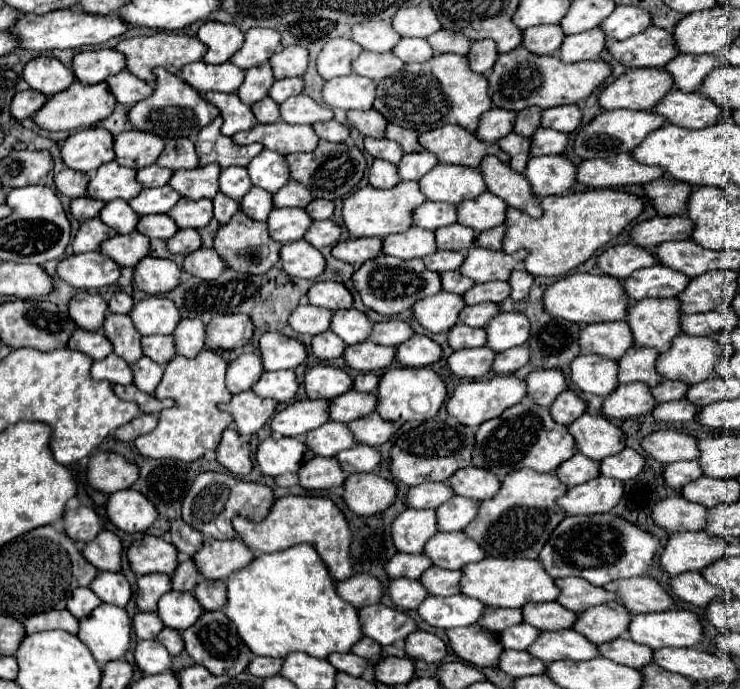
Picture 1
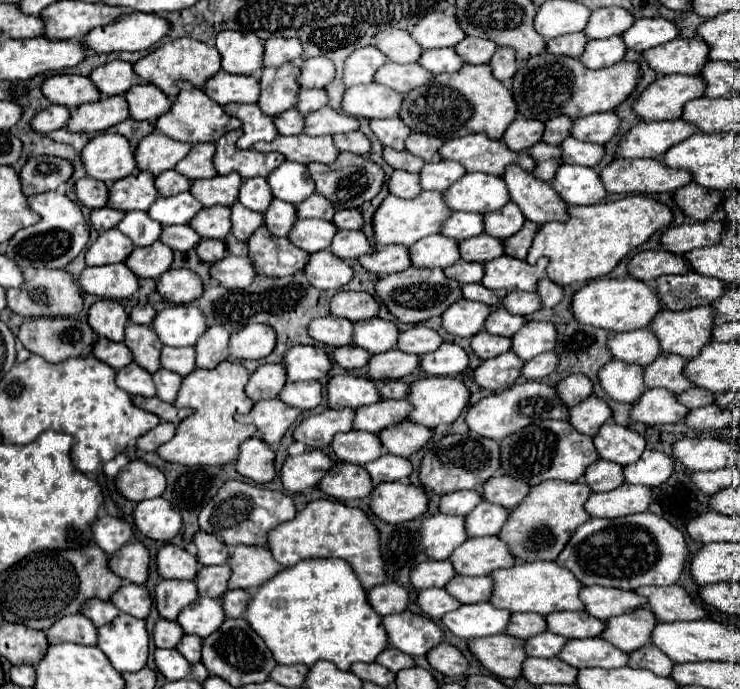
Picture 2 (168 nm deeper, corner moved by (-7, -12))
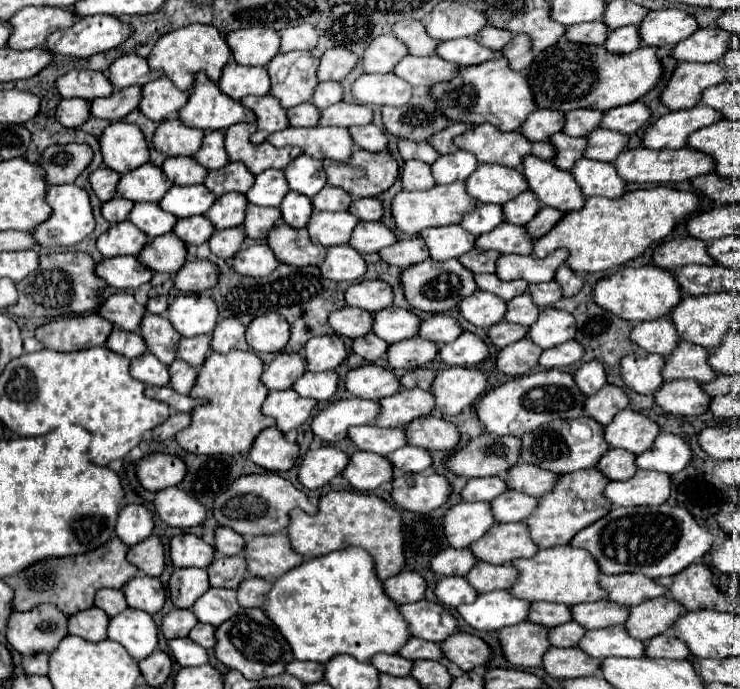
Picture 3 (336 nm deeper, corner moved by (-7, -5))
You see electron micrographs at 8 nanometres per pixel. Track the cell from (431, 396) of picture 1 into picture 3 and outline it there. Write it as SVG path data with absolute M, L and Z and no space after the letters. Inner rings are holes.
M447 367L435 375L431 393L435 395L433 415L459 415L465 407L473 405L483 395L487 377L479 369L471 367Z

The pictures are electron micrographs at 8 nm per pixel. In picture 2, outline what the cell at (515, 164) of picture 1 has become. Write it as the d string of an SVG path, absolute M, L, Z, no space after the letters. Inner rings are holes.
M535 144L529 148L529 154L535 158L537 168L535 168L535 176L539 180L551 182L555 178L557 168L561 166L561 148L559 146L551 146L551 144Z

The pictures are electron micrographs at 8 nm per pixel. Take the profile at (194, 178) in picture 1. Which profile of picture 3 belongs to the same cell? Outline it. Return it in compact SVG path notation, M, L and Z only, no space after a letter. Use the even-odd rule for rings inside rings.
M227 163L217 171L209 171L203 185L215 195L221 197L225 193L247 193L253 185L255 177L243 163Z

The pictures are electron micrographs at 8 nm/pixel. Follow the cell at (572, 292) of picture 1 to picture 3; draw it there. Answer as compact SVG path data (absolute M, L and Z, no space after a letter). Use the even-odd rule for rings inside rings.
M655 265L645 267L621 267L611 277L599 279L591 293L593 303L597 303L601 309L633 323L659 319L661 315L669 315L669 311L681 301L679 285L671 271L663 271Z

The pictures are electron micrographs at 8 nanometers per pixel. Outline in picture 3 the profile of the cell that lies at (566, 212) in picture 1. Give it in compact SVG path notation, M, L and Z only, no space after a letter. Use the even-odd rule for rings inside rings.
M649 187L629 191L619 199L587 197L583 209L565 213L561 221L541 239L533 243L533 253L543 259L555 249L567 249L567 265L577 273L595 273L611 267L619 267L629 259L641 255L649 245L667 237L675 221L693 213L699 205L699 197L691 191L677 191L669 187Z

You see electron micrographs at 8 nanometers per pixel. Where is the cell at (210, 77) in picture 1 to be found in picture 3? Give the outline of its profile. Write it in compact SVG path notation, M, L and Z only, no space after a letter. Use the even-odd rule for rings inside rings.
M235 61L223 67L217 85L231 99L241 99L245 95L267 95L271 87L265 67L245 67Z

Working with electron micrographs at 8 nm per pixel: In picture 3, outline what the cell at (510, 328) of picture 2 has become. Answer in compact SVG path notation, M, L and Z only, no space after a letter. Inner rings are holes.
M527 293L507 301L507 313L505 313L507 321L523 321L517 325L533 325L537 321L537 315L539 315L539 307L531 301Z

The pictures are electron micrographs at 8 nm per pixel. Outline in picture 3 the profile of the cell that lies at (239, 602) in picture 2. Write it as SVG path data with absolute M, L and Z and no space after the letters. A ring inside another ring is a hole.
M247 577L237 589L237 601L241 607L261 607L265 595L269 593L273 581L263 581L259 577Z

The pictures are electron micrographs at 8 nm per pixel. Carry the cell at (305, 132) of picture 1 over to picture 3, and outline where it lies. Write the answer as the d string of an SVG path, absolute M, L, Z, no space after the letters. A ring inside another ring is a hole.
M287 127L283 131L271 133L267 141L275 147L295 145L305 155L313 159L335 159L335 161L347 161L347 157L353 151L353 141L349 137L347 129L335 129L335 127L311 127L311 129L295 129Z

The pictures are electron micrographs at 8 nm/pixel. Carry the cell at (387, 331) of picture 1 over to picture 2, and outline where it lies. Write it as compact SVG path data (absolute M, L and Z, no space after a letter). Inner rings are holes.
M419 324L419 326L413 326L405 332L401 332L397 348L399 350L403 350L403 348L421 348L415 354L423 356L427 352L435 352L441 344L443 344L443 338L433 328L427 328L423 324Z

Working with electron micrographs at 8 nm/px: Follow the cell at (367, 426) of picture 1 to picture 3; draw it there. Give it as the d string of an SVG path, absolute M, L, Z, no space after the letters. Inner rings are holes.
M425 415L403 425L407 433L407 443L415 447L423 447L429 451L453 451L459 441L457 427L441 417Z

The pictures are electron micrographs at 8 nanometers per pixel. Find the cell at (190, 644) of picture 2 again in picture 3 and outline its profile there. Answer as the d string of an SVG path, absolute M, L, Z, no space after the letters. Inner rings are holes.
M197 623L197 625L191 629L189 639L191 639L191 641L195 641L197 645L201 645L203 649L213 649L213 645L215 645L213 631L215 631L215 627L213 627L213 625L203 625L203 623Z

